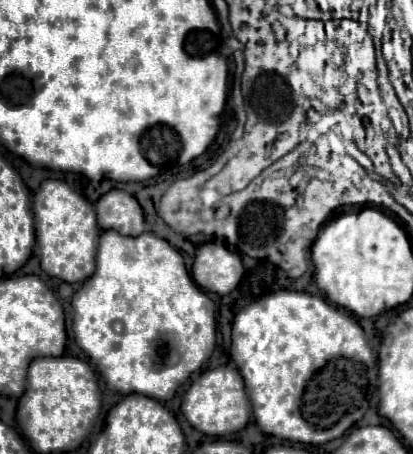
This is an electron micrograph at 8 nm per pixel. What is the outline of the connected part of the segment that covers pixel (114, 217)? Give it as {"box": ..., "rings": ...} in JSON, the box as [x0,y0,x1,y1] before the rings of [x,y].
{"box":[95,189,143,237],"rings":[[[111,189],[97,201],[95,211],[101,229],[113,229],[131,237],[143,233],[143,209],[139,207],[137,199],[125,191]]]}

